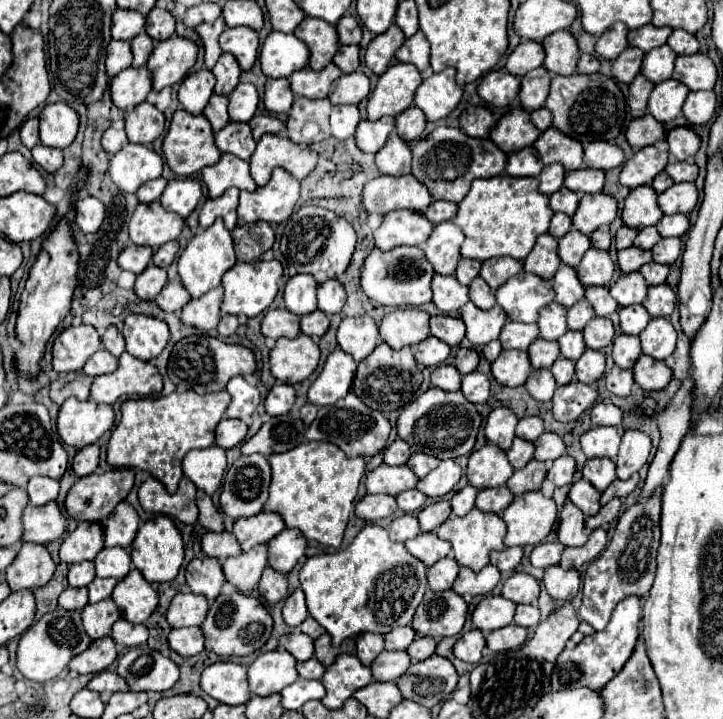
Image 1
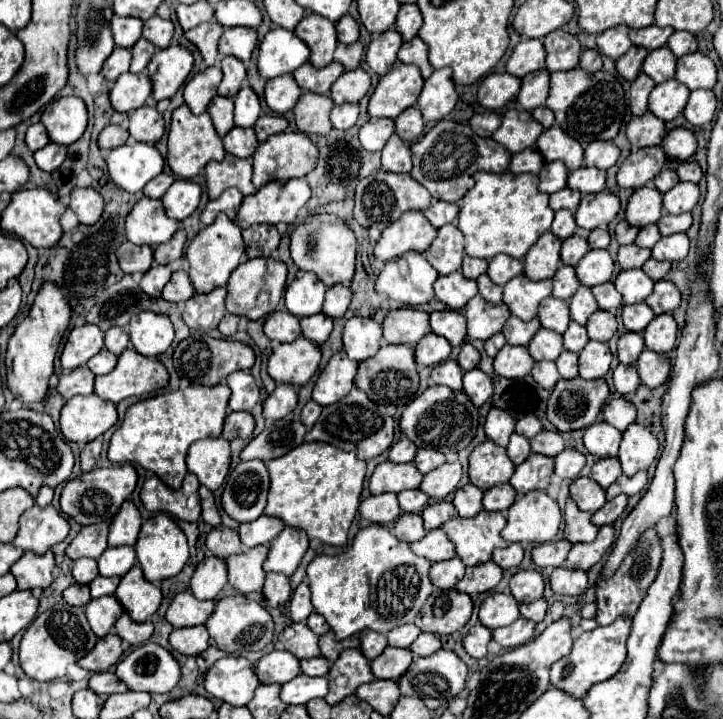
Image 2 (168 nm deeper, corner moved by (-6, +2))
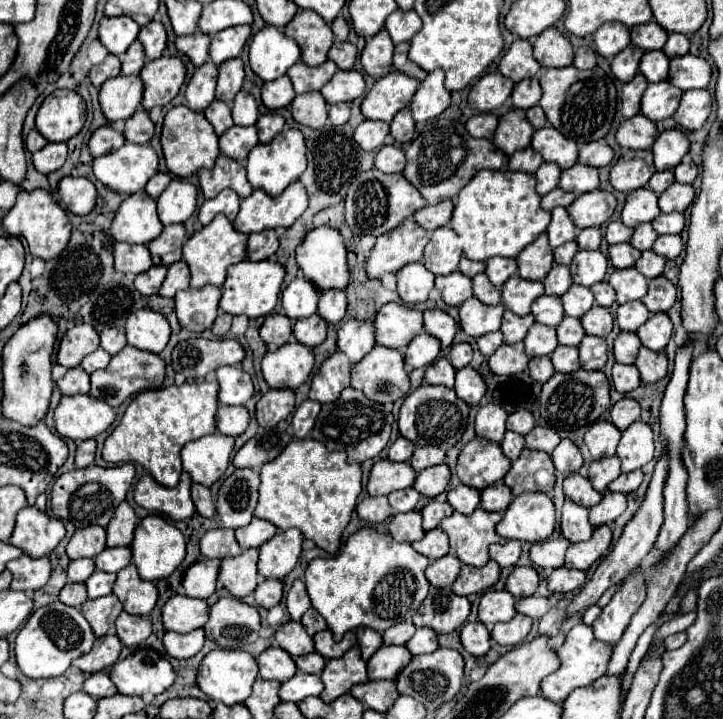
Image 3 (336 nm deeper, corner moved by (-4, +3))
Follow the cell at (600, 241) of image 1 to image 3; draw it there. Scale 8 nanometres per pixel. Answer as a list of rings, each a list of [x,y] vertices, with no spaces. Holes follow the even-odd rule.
[[[599,227],[583,229],[577,235],[577,243],[579,243],[579,249],[599,249],[599,243],[601,243],[601,231],[599,231]]]

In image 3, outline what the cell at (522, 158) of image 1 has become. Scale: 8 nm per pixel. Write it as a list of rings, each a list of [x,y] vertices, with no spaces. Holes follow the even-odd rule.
[[[527,147],[523,151],[517,151],[513,157],[509,157],[509,169],[511,171],[525,171],[525,173],[535,173],[543,163],[543,157],[533,151],[533,147]]]

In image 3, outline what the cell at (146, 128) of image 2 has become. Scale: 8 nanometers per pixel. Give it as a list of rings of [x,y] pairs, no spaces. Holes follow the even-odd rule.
[[[139,109],[137,113],[133,113],[129,117],[129,121],[125,121],[125,139],[129,139],[131,143],[149,143],[153,137],[153,121],[149,117],[149,113],[145,109]]]

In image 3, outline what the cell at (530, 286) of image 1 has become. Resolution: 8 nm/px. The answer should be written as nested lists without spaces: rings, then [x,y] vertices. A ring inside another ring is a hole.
[[[513,275],[503,285],[503,303],[509,311],[517,315],[527,315],[531,303],[543,295],[543,283],[541,281],[527,281],[519,275]]]

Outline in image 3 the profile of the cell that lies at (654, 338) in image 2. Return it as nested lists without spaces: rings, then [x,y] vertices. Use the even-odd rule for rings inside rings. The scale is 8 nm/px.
[[[655,313],[637,329],[641,343],[653,351],[663,351],[671,339],[671,319],[667,313]]]

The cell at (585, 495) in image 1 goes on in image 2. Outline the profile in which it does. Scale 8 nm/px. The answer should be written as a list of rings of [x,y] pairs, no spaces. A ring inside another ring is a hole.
[[[575,478],[569,486],[569,492],[577,506],[587,512],[597,512],[605,504],[605,490],[591,478]]]

